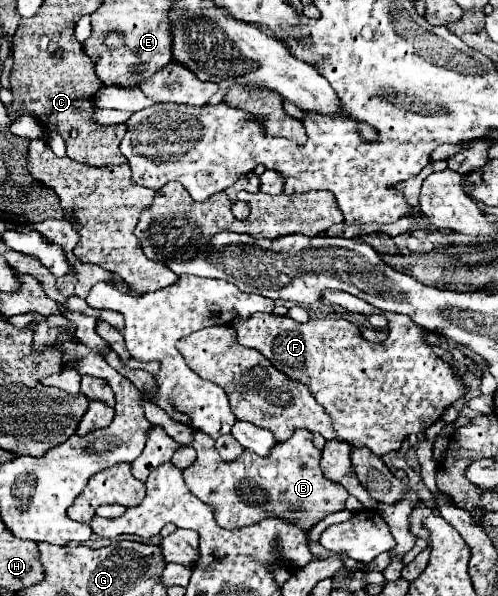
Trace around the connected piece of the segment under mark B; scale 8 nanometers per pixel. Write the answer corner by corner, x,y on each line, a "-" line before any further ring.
297,429
297,433
293,433
291,439
283,441
283,443
277,443
267,457
261,457
261,455
245,449
241,453
241,457
237,457
235,461
229,461
229,463
221,461
219,453
213,447
213,439
207,433
195,431
191,445
197,451
197,459
195,459
193,465
183,469
183,479
185,479
185,483
187,483
187,487
191,489
193,495
197,495
203,503
213,507
215,521
223,529
247,527
247,525
259,523
265,517
277,515
277,517
295,521
297,525
303,525
305,531
309,531
325,515
337,513
337,511
341,511
345,507
345,499
347,499
349,493
339,483
333,483
333,481
323,477
321,467
319,467
321,451
313,445
311,433
307,429

